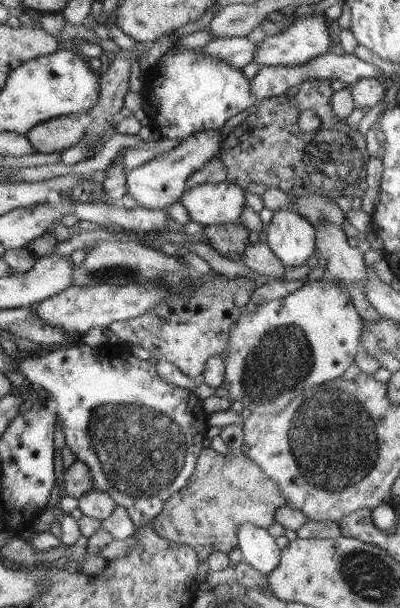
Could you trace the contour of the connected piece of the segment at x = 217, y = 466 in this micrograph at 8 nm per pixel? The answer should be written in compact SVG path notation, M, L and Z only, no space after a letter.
M206 443L188 483L168 498L151 525L158 536L189 545L202 562L215 551L228 554L238 549L236 531L240 525L248 523L266 529L276 523L274 515L282 505L288 506L288 500L282 496L280 486L250 457L239 451L219 454Z

